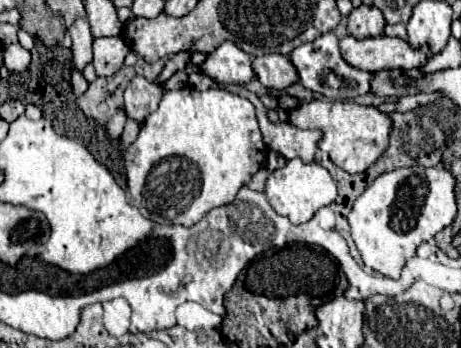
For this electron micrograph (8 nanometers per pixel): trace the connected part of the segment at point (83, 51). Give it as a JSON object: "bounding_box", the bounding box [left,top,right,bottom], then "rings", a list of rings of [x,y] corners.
{"bounding_box":[69,18,93,72],"rings":[[[87,18],[75,20],[75,24],[69,28],[69,34],[73,38],[73,46],[71,46],[71,50],[73,50],[73,66],[75,66],[75,70],[83,72],[83,68],[93,62],[93,52],[91,52],[93,34],[89,30]]]}

